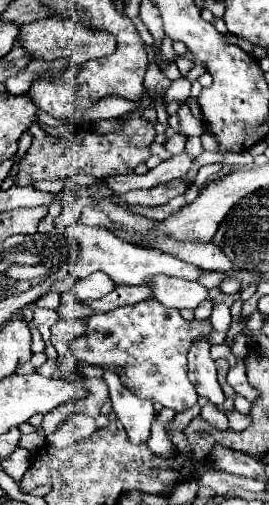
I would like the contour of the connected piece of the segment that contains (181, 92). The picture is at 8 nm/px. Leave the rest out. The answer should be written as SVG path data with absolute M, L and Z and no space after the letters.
M182 77L173 81L166 91L164 105L167 106L173 100L185 102L190 96L191 85L191 81Z

